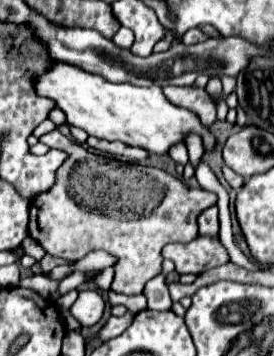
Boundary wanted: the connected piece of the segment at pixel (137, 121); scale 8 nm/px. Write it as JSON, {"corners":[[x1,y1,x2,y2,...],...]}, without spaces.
{"corners":[[55,61,51,71,37,77,35,89,43,97,57,101,57,107,65,111,69,125,81,127,89,135,99,139,123,141,127,145,141,147,151,155,167,155,173,145,185,141,187,133,201,135,207,153,211,153,217,143,209,127,205,127,193,111,173,105,159,87,135,87,129,83,111,83,101,75,83,71,77,65]]}

